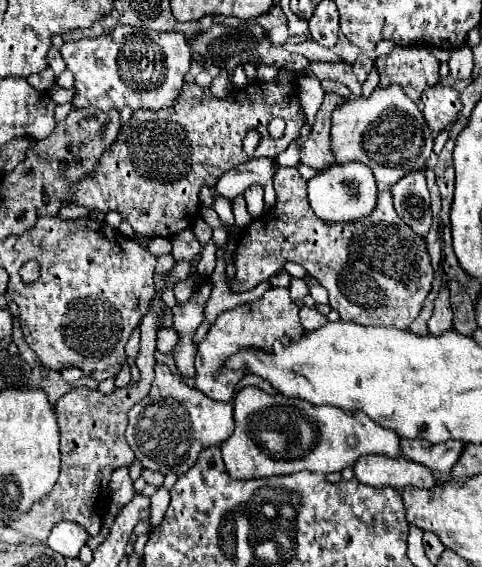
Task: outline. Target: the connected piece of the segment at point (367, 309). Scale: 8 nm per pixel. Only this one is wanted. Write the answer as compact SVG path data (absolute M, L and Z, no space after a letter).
M279 166L273 176L273 186L277 192L277 204L273 210L265 212L253 220L237 240L235 250L235 282L231 282L233 292L253 290L257 284L267 282L273 274L283 270L285 260L301 264L307 274L315 276L319 284L329 292L329 306L339 312L343 322L357 322L361 326L393 326L399 330L409 330L411 322L419 316L423 302L431 290L433 268L423 236L417 236L411 228L403 224L393 208L391 190L381 190L377 196L377 208L367 218L349 224L329 224L315 216L307 200L307 182L301 178L297 168Z

